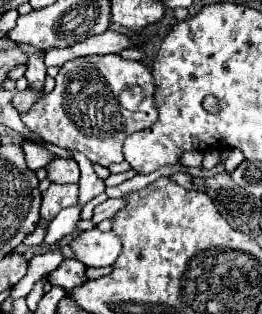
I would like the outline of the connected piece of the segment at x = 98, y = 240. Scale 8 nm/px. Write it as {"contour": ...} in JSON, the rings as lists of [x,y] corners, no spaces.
{"contour":[[[97,228],[85,230],[69,242],[75,258],[85,266],[105,268],[115,262],[121,252],[121,240],[113,232],[101,232]]]}

